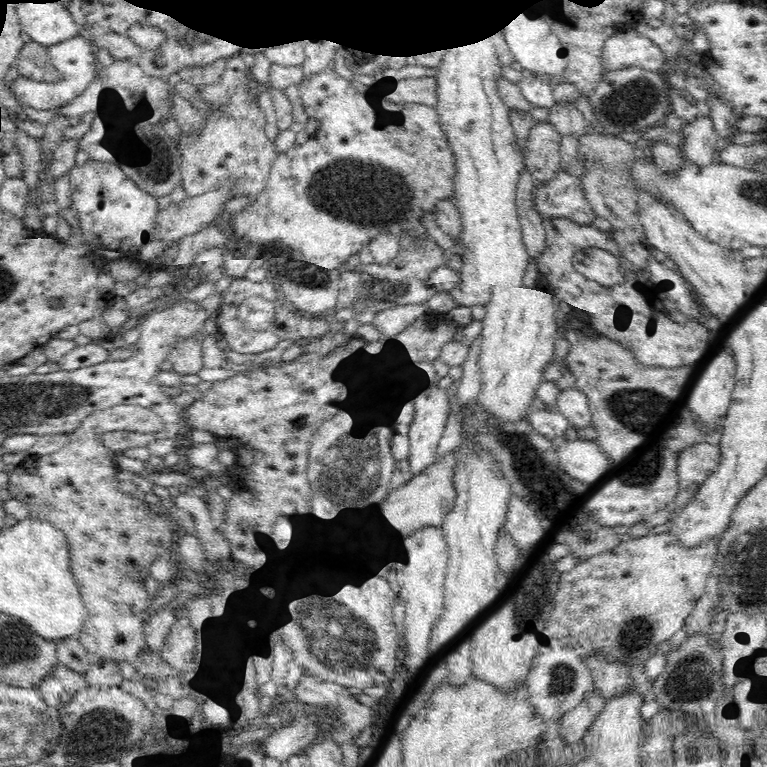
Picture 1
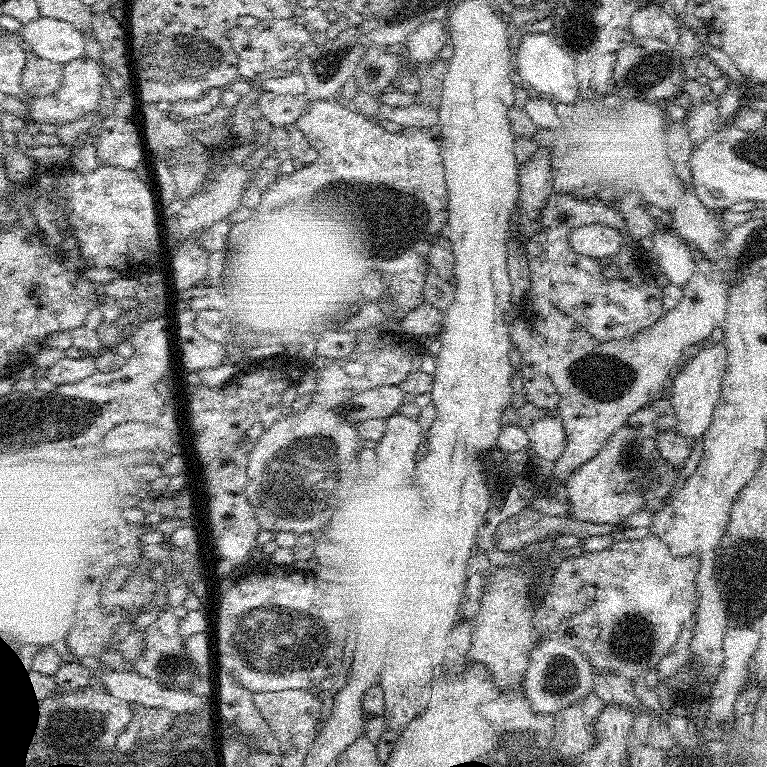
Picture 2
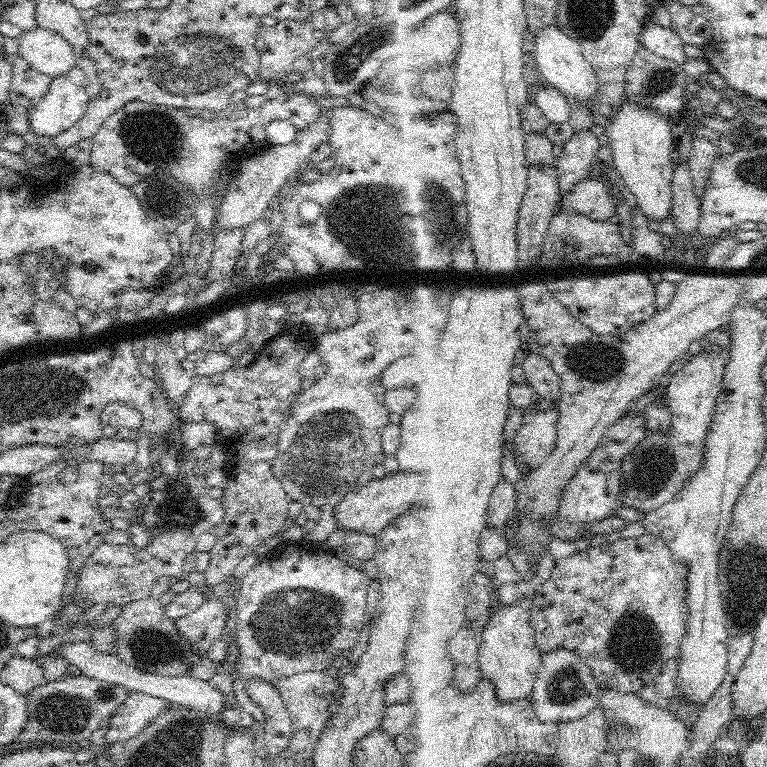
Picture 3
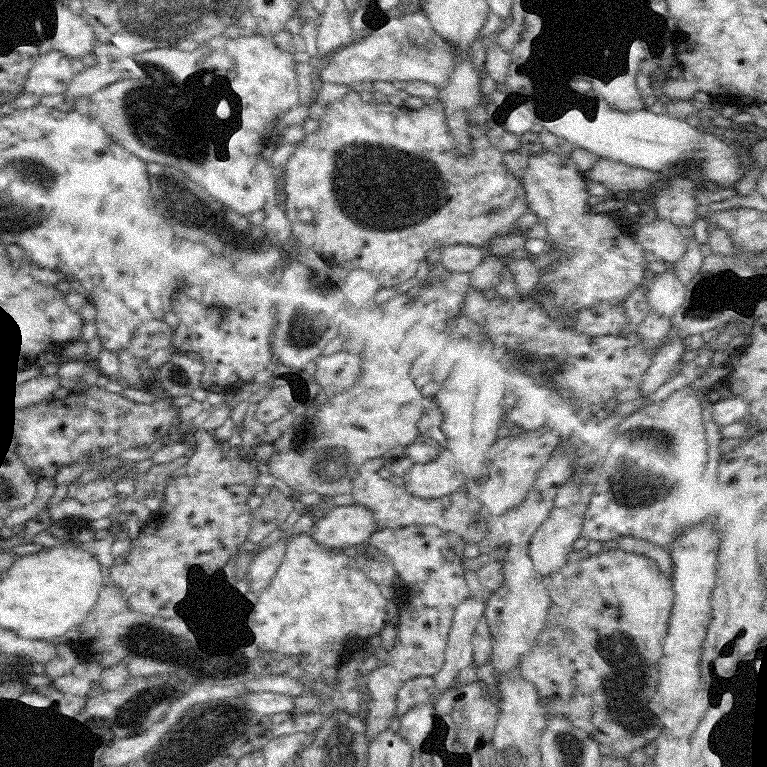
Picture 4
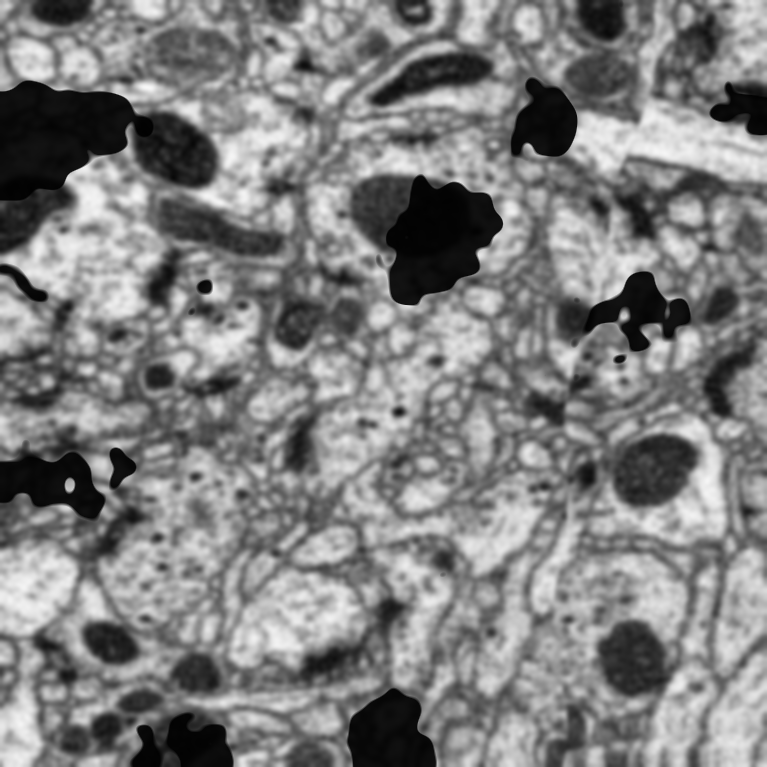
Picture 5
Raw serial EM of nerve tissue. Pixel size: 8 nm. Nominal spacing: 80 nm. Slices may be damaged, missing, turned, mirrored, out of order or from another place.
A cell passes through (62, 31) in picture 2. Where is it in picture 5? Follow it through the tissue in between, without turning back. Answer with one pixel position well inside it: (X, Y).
(33, 62)

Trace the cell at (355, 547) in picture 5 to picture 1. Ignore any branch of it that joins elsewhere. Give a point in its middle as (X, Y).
(426, 500)

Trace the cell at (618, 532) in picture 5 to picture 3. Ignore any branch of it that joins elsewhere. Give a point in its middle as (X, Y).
(664, 462)

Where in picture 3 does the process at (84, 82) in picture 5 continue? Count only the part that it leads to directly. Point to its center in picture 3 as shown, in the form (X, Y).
(61, 17)

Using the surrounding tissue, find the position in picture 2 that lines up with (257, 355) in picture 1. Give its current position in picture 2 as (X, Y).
(206, 364)

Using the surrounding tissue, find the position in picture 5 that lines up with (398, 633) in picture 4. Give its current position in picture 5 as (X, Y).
(380, 651)

